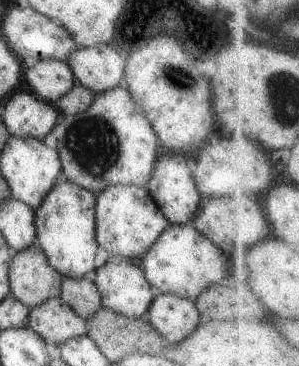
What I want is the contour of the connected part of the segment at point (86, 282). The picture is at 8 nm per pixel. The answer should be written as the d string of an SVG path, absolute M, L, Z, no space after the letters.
M61 275L61 293L59 297L63 303L71 306L71 309L84 320L91 317L95 311L99 311L101 305L101 294L97 291L93 280L83 277L83 279L71 279Z

